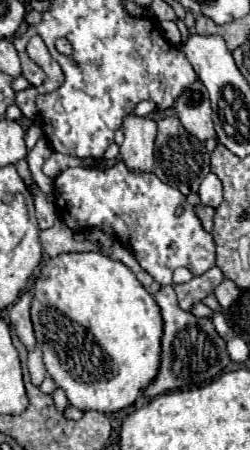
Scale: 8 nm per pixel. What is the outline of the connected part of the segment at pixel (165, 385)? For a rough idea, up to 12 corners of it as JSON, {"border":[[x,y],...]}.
{"border":[[171,286],[163,314],[161,368],[143,390],[211,384],[229,364],[211,318],[181,310]]}

